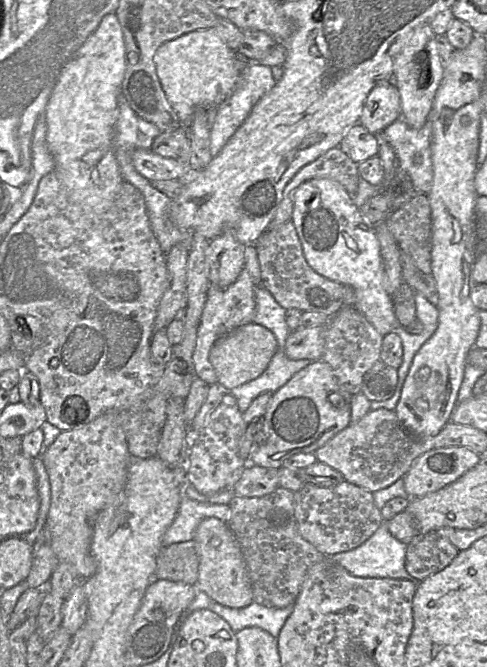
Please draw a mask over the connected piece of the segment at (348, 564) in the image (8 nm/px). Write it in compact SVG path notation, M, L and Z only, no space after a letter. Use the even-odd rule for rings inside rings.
M387 521L360 546L330 556L332 560L357 577L406 579L420 582L405 569L407 545L391 535Z

